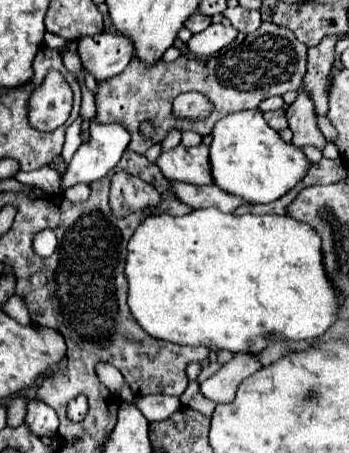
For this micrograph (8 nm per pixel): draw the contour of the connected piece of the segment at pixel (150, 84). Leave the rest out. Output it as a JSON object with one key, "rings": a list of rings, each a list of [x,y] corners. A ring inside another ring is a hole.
{"rings":[[[262,23],[260,29],[254,35],[248,35],[238,47],[224,49],[222,53],[218,53],[208,61],[186,59],[184,55],[180,55],[172,63],[160,59],[150,67],[144,65],[138,57],[134,57],[124,73],[110,79],[102,79],[102,83],[98,83],[96,121],[122,123],[132,135],[130,149],[144,155],[150,143],[162,141],[172,127],[176,127],[178,131],[196,131],[204,137],[212,133],[212,127],[218,119],[230,113],[256,109],[260,101],[270,95],[298,91],[302,87],[304,73],[306,73],[306,45],[296,41],[294,33],[288,27],[276,23]],[[250,57],[256,59],[250,63]],[[184,91],[198,91],[206,95],[206,99],[214,103],[212,113],[206,119],[198,119],[194,123],[190,123],[188,119],[174,119],[172,101]],[[144,121],[150,121],[154,127],[152,139],[140,135],[140,125]]]}

